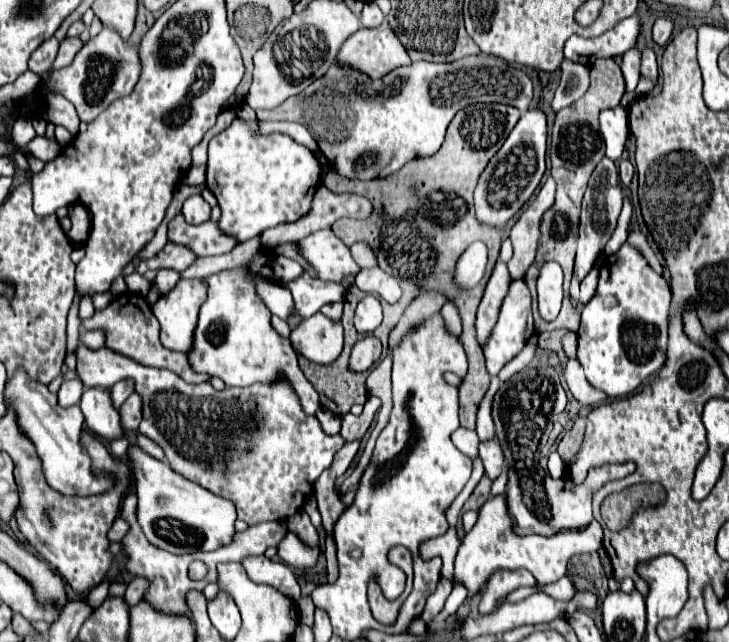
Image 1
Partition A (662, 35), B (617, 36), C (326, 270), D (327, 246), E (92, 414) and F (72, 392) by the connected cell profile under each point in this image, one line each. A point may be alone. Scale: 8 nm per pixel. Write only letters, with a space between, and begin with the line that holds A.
A
B
C D
E
F

